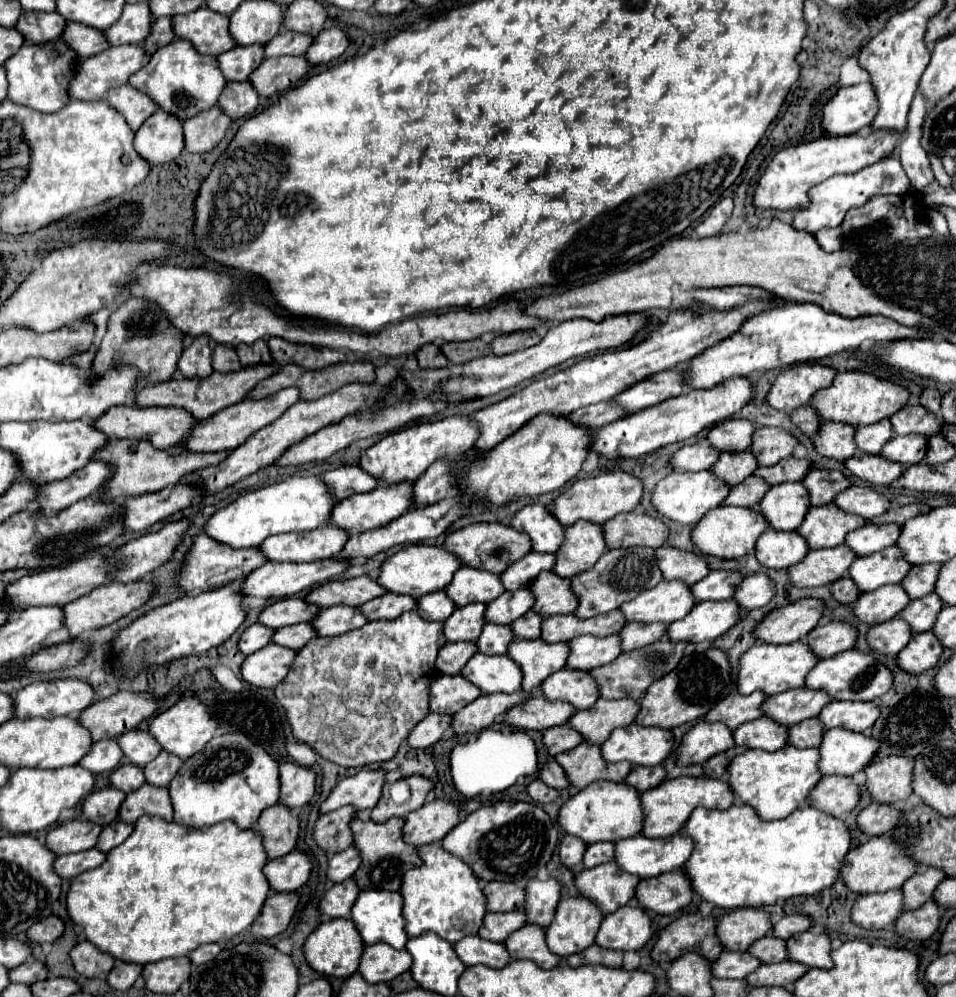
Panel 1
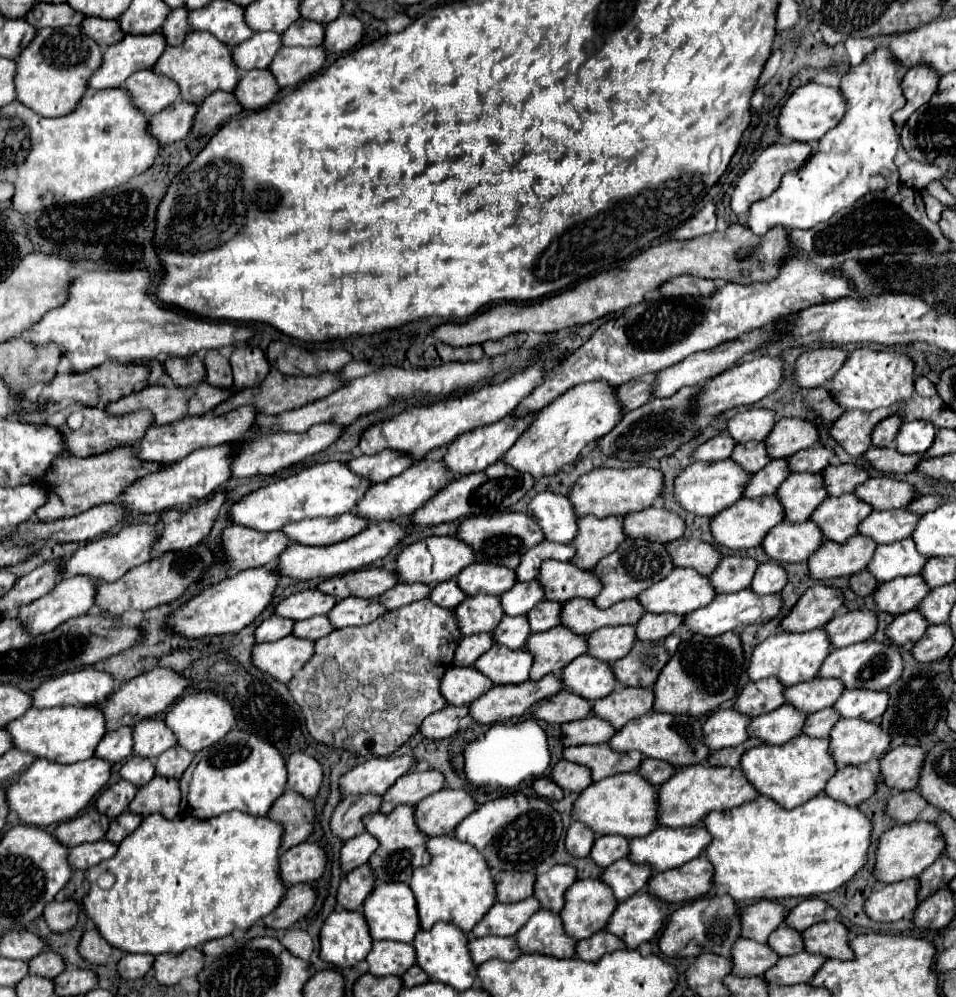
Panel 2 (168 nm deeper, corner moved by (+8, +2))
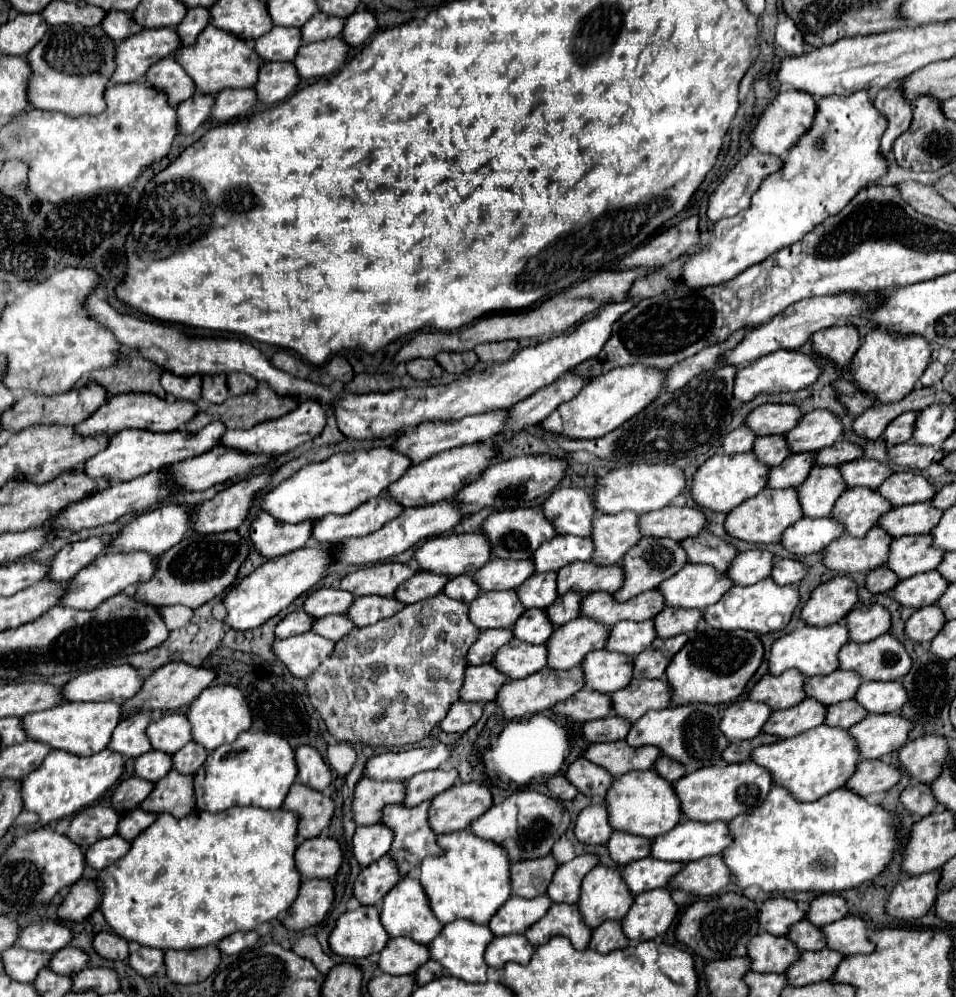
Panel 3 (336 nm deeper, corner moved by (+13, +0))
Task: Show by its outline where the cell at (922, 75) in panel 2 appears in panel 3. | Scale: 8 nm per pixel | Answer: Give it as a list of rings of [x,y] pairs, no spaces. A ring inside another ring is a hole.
[[[895,84],[881,88],[873,104],[887,120],[887,130],[881,138],[881,154],[889,154],[895,138],[899,138],[899,134],[909,128],[911,106],[907,106],[905,98],[901,96],[901,90]]]

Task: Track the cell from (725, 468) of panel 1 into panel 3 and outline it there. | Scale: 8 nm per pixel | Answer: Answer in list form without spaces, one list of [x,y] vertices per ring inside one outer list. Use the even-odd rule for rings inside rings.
[[[783,434],[759,436],[755,446],[753,446],[753,452],[767,466],[779,466],[787,456],[791,456],[791,450],[789,450],[787,440],[785,440]]]

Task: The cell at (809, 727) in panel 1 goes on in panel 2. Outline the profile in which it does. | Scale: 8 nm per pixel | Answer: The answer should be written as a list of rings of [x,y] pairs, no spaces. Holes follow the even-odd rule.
[[[824,708],[820,712],[814,712],[806,718],[802,734],[812,736],[812,738],[828,738],[832,726],[838,722],[838,714],[832,708]]]

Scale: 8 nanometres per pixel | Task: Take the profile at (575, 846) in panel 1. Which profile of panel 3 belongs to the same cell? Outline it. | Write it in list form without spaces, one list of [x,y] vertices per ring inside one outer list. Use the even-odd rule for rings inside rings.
[[[605,802],[587,806],[581,810],[575,822],[575,836],[583,844],[605,844],[611,836],[613,828],[609,826],[609,816],[605,810]]]

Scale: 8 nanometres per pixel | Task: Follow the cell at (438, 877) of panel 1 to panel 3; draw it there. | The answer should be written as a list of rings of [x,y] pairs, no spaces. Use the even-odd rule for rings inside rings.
[[[459,830],[451,834],[441,834],[439,836],[439,846],[445,848],[443,856],[429,856],[421,864],[421,884],[429,896],[429,902],[433,906],[435,916],[447,924],[457,918],[467,918],[477,924],[489,924],[493,914],[507,902],[511,896],[511,860],[507,856],[507,850],[501,844],[495,844],[491,840],[483,840],[475,836],[471,830]]]

